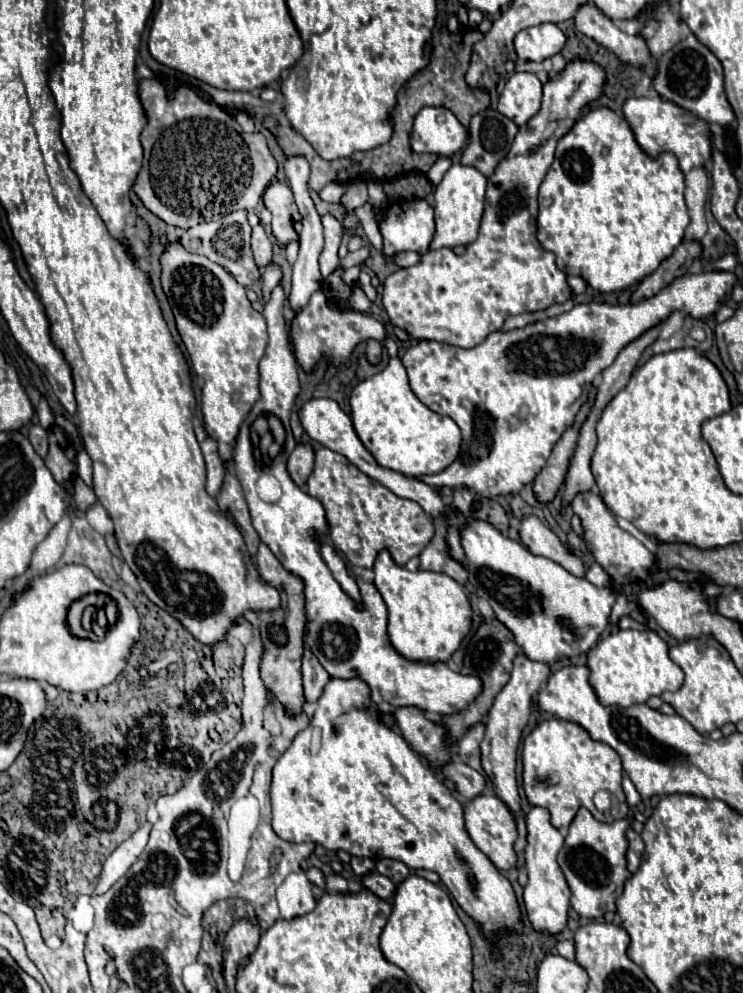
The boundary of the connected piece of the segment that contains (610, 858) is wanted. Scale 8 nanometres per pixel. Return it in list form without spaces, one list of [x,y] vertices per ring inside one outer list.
[[[579,809],[573,823],[569,825],[565,845],[561,847],[557,861],[571,887],[571,907],[581,917],[597,919],[603,917],[607,911],[615,911],[615,899],[623,893],[623,883],[631,875],[627,871],[625,861],[627,827],[629,827],[627,819],[615,821],[611,825],[599,823],[587,809]]]

